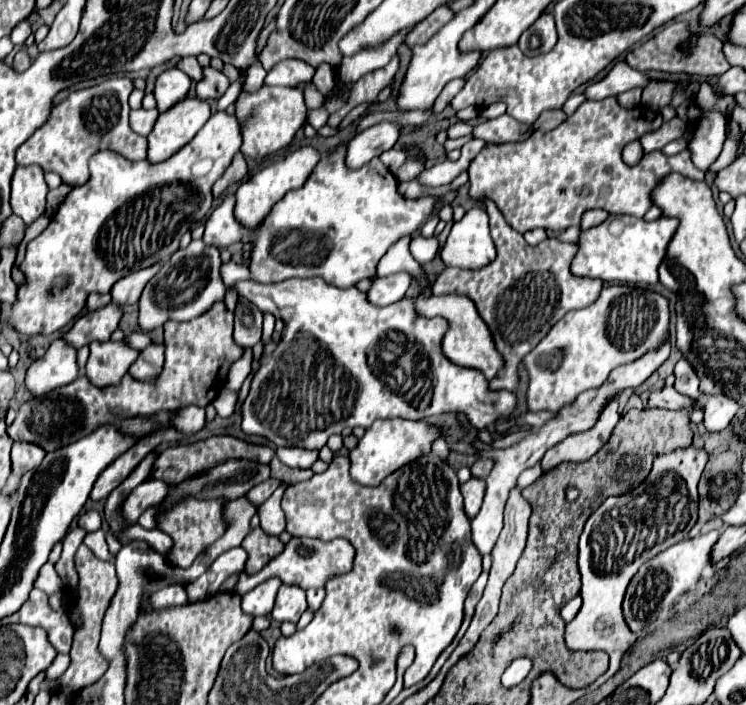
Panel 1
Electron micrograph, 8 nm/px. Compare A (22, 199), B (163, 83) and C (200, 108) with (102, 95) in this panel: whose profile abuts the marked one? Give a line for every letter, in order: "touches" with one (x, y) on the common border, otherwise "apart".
A: touches (33, 164)
B: apart
C: touches (147, 147)

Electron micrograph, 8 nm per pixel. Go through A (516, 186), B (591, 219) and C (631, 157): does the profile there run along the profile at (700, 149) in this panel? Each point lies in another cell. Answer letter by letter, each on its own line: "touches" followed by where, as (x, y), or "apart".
A: touches (692, 161)
B: apart
C: apart

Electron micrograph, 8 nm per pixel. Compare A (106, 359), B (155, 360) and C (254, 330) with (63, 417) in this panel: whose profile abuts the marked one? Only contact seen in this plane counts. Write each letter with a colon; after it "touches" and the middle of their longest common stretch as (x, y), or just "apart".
A: touches (103, 386)
B: touches (160, 373)
C: touches (233, 333)

